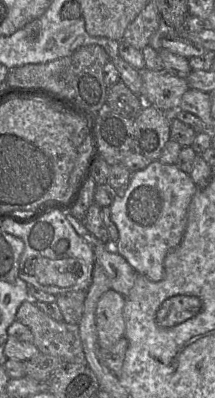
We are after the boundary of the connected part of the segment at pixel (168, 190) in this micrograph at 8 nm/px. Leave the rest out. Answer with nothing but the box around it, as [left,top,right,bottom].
[110,161,197,282]

